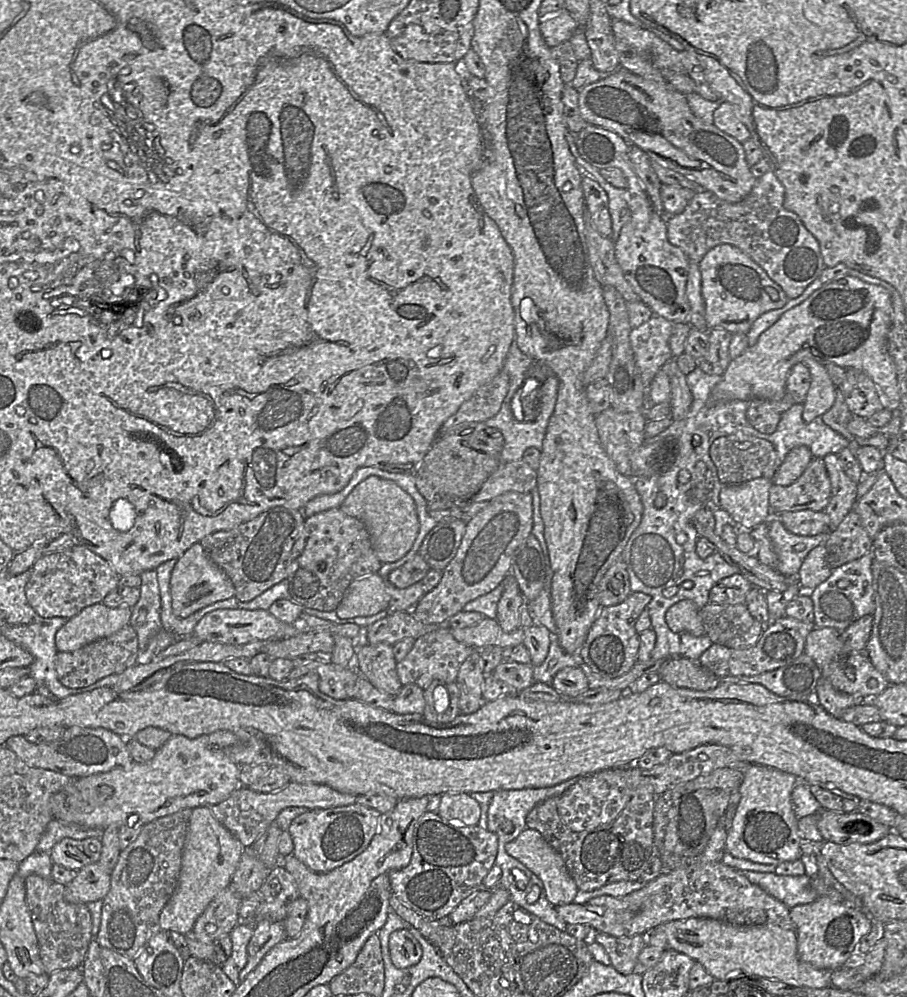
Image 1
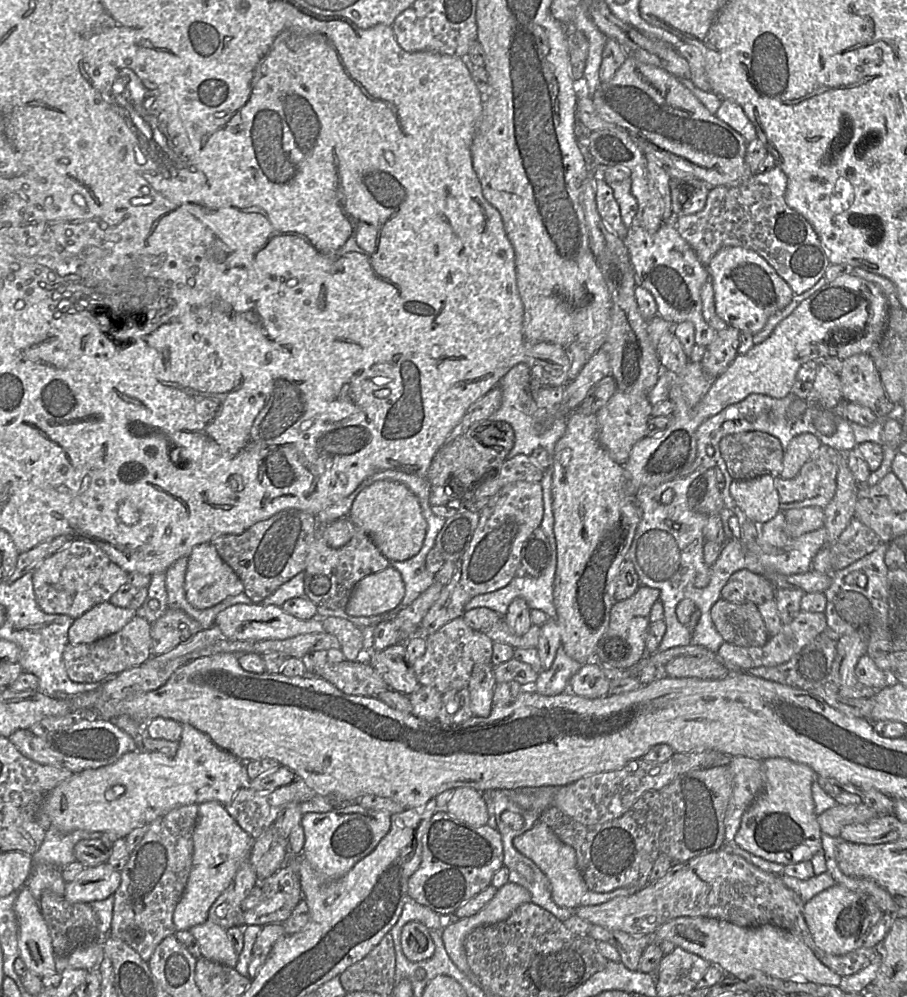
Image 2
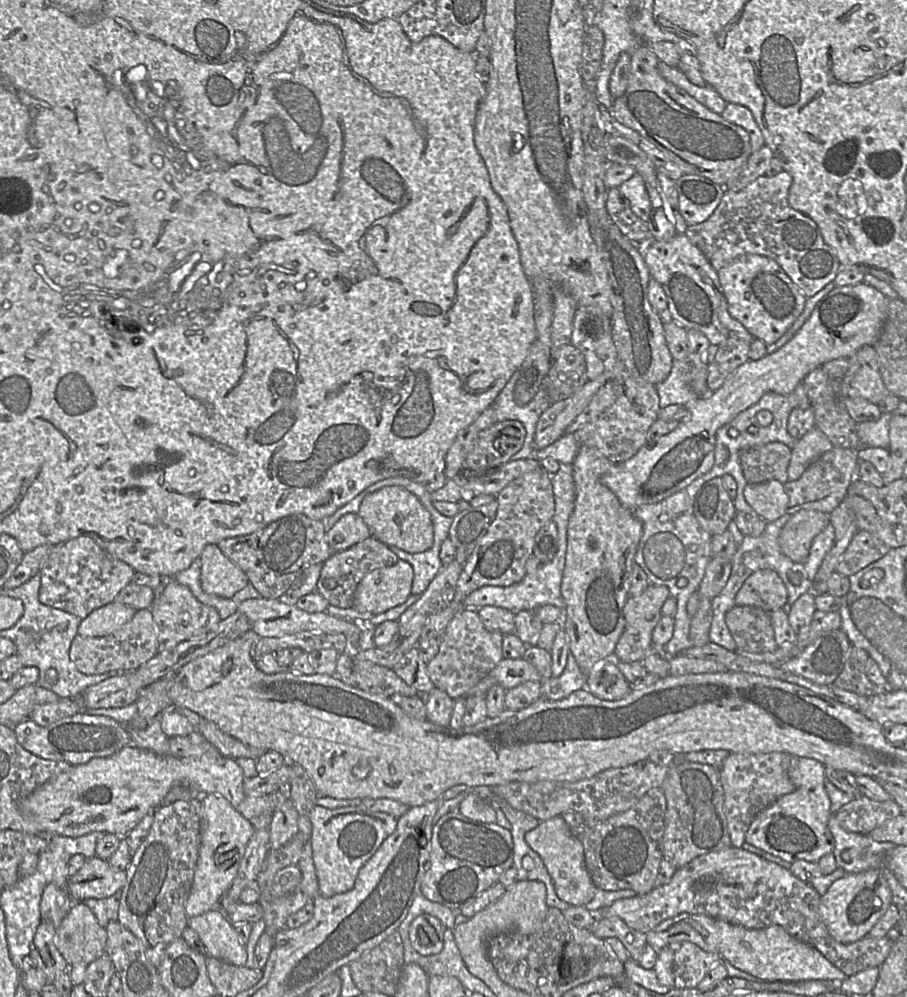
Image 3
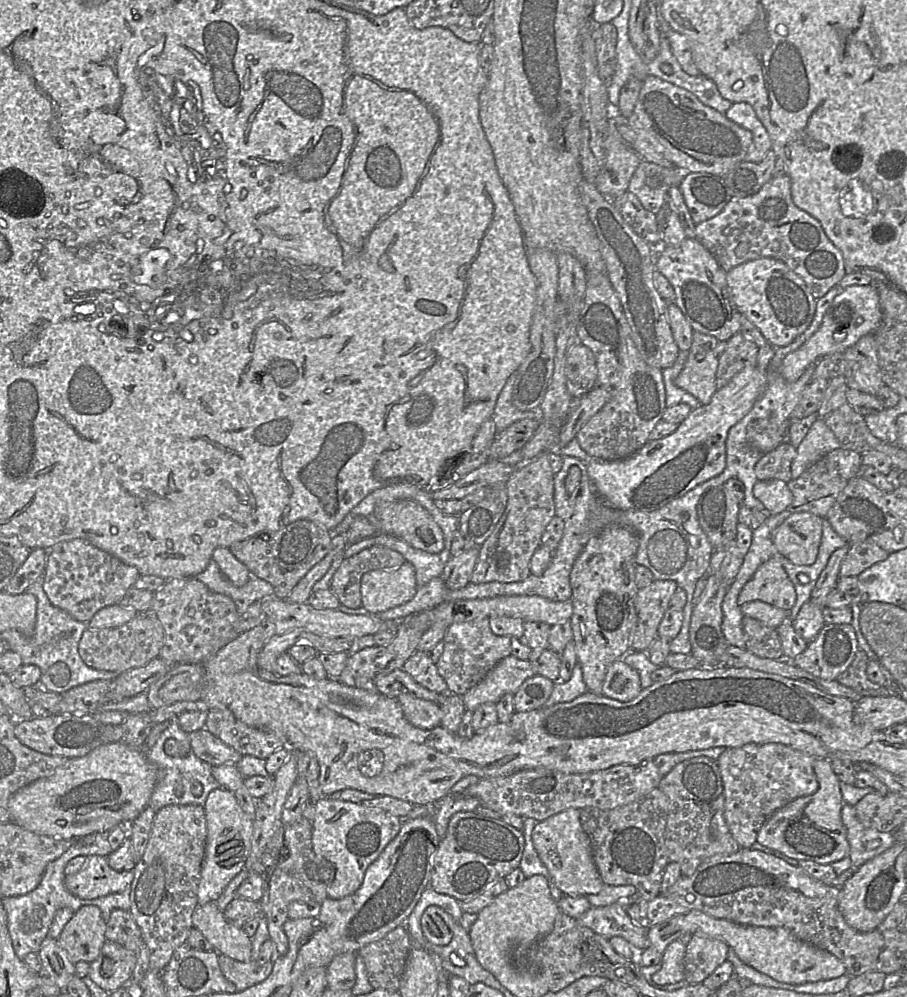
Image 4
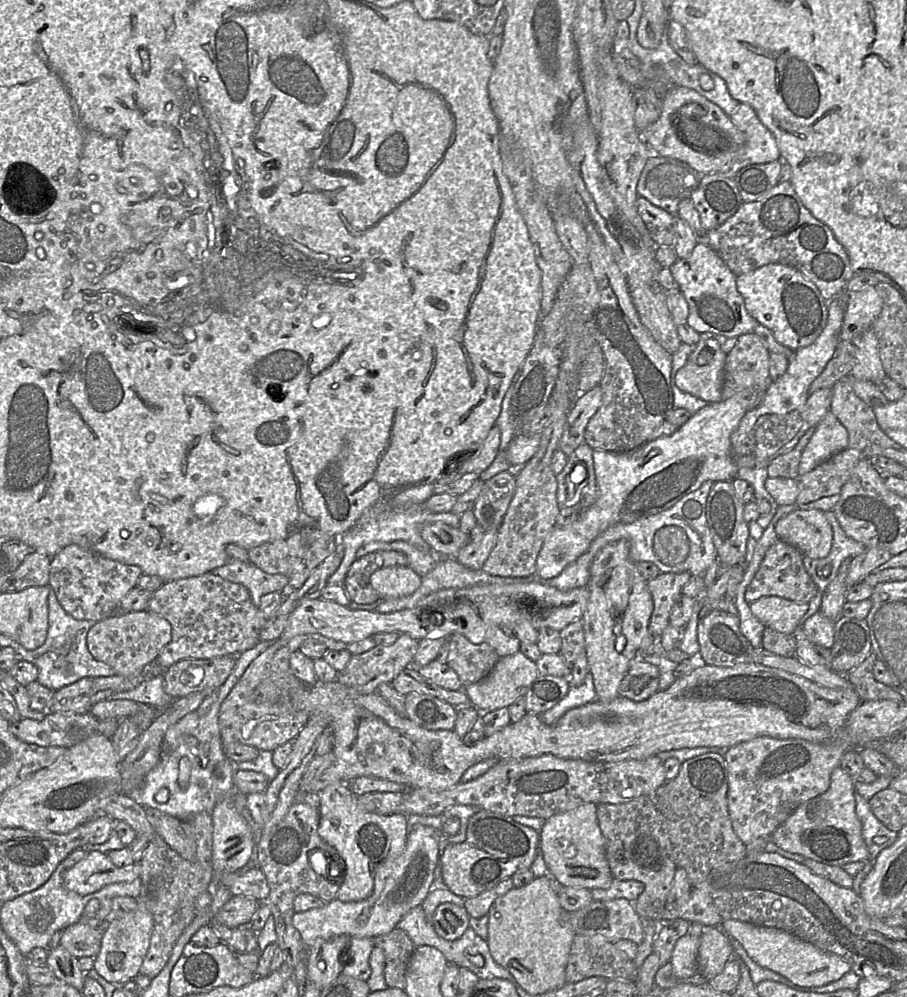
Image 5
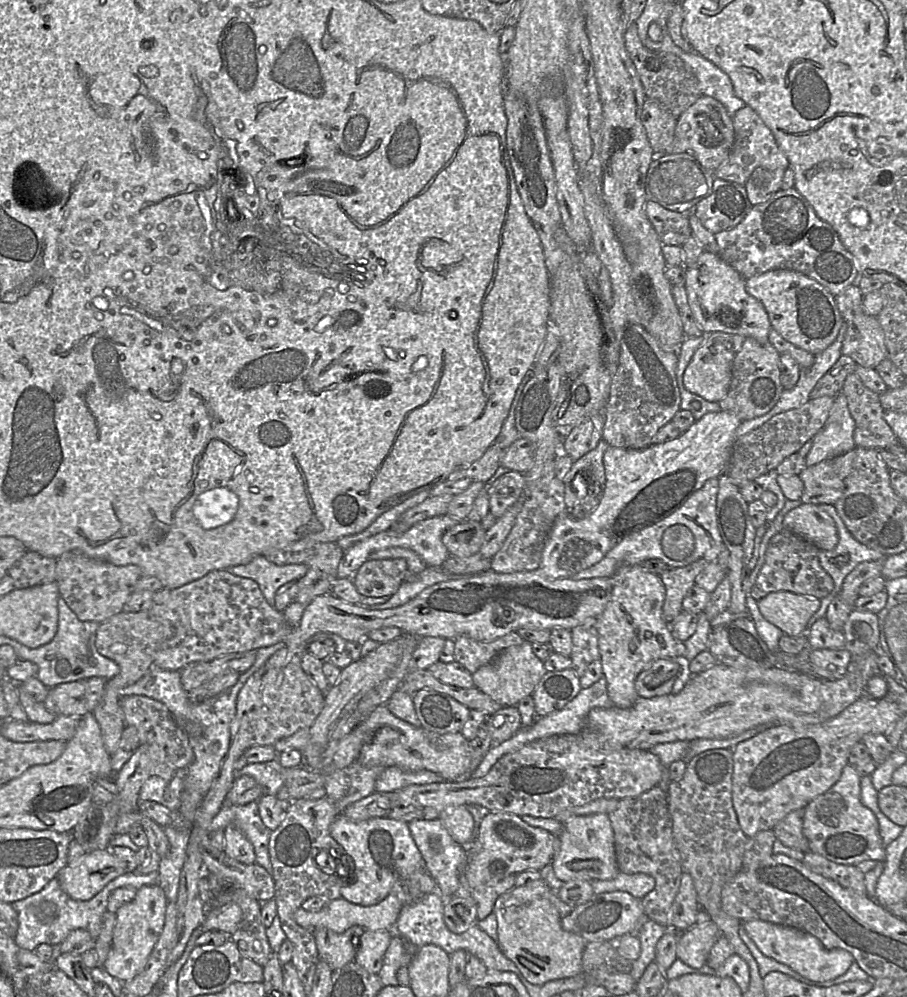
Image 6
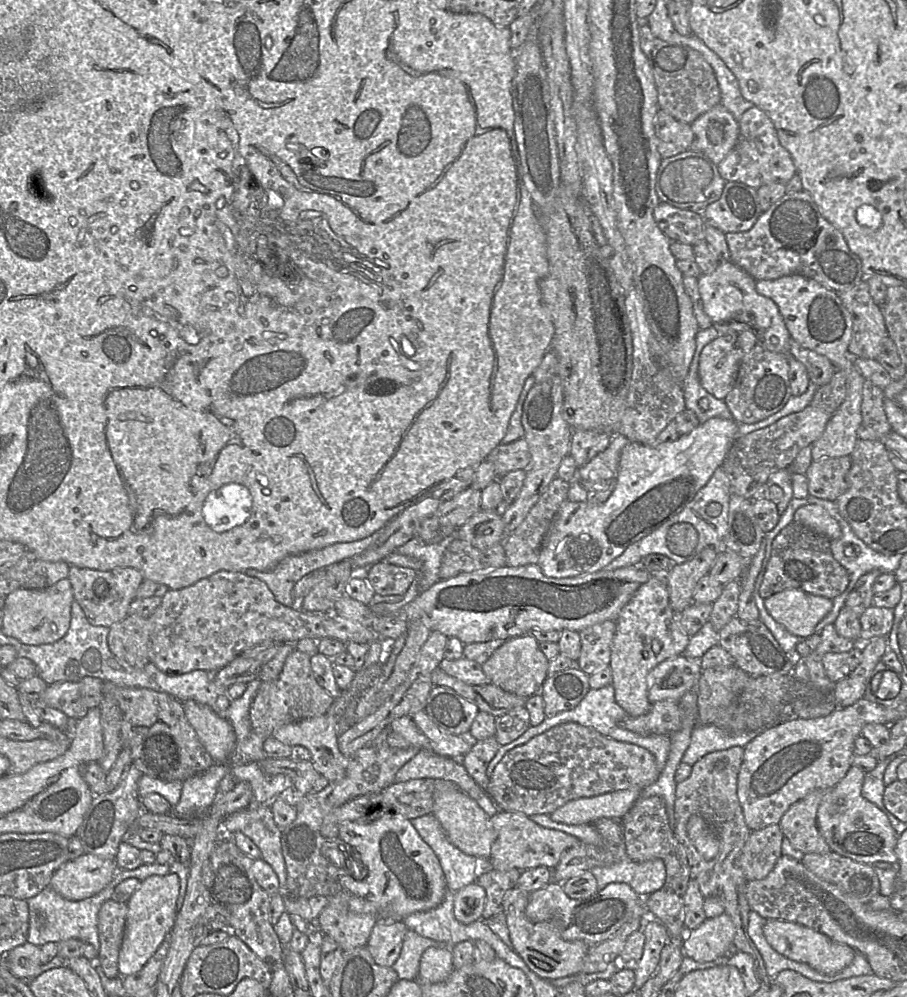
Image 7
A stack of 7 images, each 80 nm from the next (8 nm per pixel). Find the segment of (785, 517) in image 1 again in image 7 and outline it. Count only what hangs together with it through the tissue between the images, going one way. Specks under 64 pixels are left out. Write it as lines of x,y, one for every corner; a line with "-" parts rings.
807,503
799,507
793,520
827,537
830,541
841,537
838,522
821,506

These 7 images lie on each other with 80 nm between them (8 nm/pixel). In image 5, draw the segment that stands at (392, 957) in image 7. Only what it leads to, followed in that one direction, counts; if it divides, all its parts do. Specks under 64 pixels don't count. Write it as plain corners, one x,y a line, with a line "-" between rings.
352,938
342,956
341,974
366,981
371,975
369,960
374,947
374,938

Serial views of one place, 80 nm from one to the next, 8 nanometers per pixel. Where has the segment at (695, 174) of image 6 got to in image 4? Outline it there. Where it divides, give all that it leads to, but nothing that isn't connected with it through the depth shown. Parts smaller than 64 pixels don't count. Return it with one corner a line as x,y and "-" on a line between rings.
642,161
633,174
627,191
635,195
641,205
656,214
668,201
671,187
679,187
684,177
691,172
673,167
663,167

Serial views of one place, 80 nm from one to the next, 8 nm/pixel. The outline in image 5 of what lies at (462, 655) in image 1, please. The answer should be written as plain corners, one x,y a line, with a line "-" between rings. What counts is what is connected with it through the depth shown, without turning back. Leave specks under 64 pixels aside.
499,627
487,631
485,640
474,644
462,634
452,634
447,639
449,652
447,661
464,685
483,679
502,657
519,651
521,641
502,632

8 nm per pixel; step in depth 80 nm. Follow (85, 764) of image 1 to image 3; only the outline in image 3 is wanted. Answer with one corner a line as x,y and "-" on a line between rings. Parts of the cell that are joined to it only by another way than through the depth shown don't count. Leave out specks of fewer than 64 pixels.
87,712
62,718
45,727
28,719
13,730
19,744
30,753
46,760
64,761
71,766
85,764
94,758
109,757
132,744
125,725

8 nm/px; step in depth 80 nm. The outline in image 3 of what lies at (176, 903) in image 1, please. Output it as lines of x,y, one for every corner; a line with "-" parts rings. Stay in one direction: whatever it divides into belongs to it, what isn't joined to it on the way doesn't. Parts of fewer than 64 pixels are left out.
213,793
201,798
200,846
193,882
185,902
188,918
215,908
235,878
245,848
254,834
252,823
222,795

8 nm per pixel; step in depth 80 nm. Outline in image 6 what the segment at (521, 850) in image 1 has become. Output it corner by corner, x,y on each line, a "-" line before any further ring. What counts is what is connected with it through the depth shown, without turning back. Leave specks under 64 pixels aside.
607,814
574,816
563,824
559,835
560,845
550,865
562,882
570,880
610,880
618,872
615,855
614,832

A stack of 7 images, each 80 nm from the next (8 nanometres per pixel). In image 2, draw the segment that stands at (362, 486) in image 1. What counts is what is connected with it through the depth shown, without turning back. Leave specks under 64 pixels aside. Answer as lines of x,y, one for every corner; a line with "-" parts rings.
379,480
363,489
353,501
348,518
370,536
390,562
416,555
427,532
427,521
418,498
406,485
393,480

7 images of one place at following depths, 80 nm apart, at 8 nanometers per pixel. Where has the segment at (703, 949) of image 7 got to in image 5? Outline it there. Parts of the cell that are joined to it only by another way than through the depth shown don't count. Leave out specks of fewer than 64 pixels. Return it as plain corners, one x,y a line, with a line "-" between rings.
688,933
677,940
669,961
675,977
685,979
696,974
699,945
700,936
692,936

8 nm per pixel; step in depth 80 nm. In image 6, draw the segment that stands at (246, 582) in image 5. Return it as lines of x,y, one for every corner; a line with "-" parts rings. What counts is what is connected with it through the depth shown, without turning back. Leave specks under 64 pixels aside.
257,556
248,564
233,566
226,570
233,575
255,581
267,602
273,605
278,590
304,576
308,567
304,564
279,566
263,556

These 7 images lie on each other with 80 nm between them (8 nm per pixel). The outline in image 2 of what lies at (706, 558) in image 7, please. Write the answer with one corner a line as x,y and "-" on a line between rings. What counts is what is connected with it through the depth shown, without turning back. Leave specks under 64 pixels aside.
640,586
629,599
616,602
611,609
607,631
597,643
594,662
604,670
625,670
632,668
646,653
645,637
650,626
649,615
652,606
659,600
660,591

